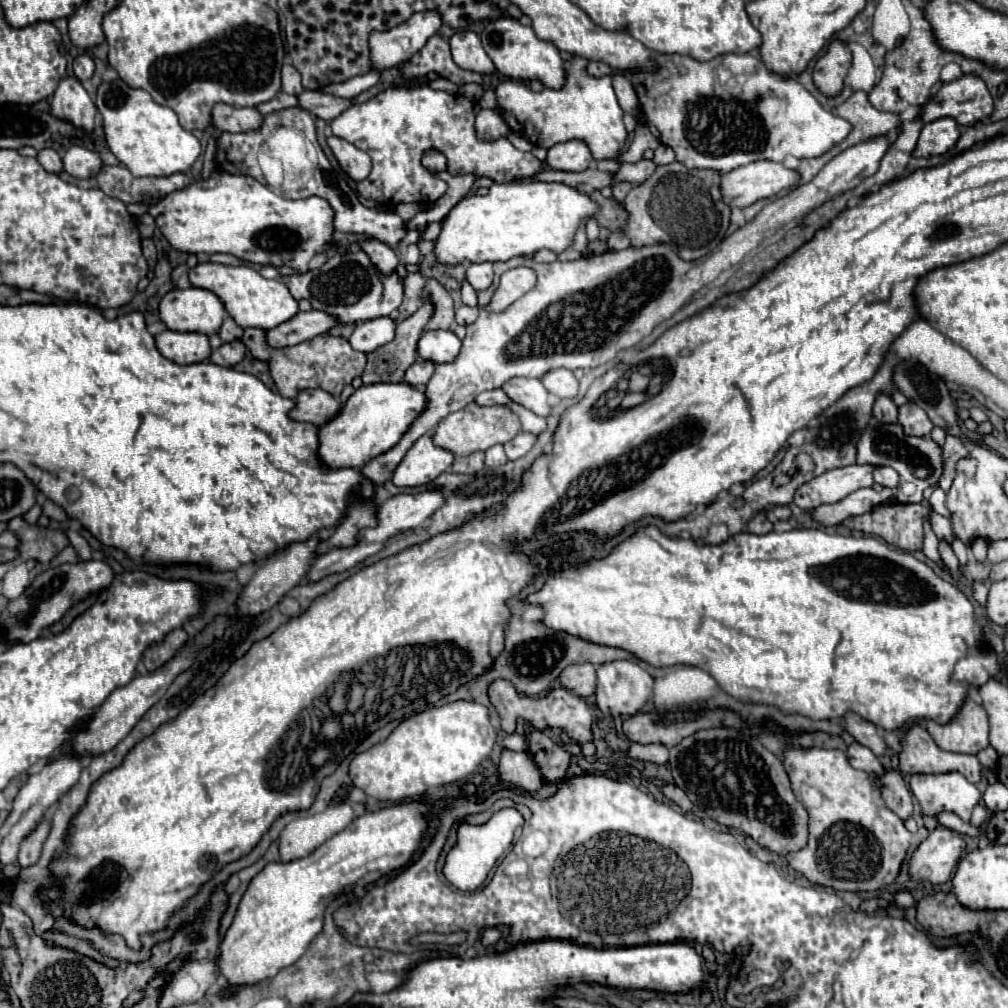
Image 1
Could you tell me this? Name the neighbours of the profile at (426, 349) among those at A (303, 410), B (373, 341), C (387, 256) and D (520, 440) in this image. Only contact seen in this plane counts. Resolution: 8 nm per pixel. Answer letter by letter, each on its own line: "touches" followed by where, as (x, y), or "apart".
A: apart
B: apart
C: apart
D: apart

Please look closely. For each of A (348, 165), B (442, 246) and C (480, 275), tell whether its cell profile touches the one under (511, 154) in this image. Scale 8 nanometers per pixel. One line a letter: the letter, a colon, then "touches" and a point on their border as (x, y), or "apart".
A: touches (357, 148)
B: touches (512, 181)
C: apart

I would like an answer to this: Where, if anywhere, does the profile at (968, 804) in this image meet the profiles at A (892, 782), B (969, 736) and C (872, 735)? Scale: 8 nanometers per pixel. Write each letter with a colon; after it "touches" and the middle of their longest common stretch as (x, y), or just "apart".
A: touches (911, 792)
B: apart
C: apart

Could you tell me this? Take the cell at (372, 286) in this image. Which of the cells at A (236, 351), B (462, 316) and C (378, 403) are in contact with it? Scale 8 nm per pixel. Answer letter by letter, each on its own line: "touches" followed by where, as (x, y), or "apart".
A: apart
B: apart
C: apart

